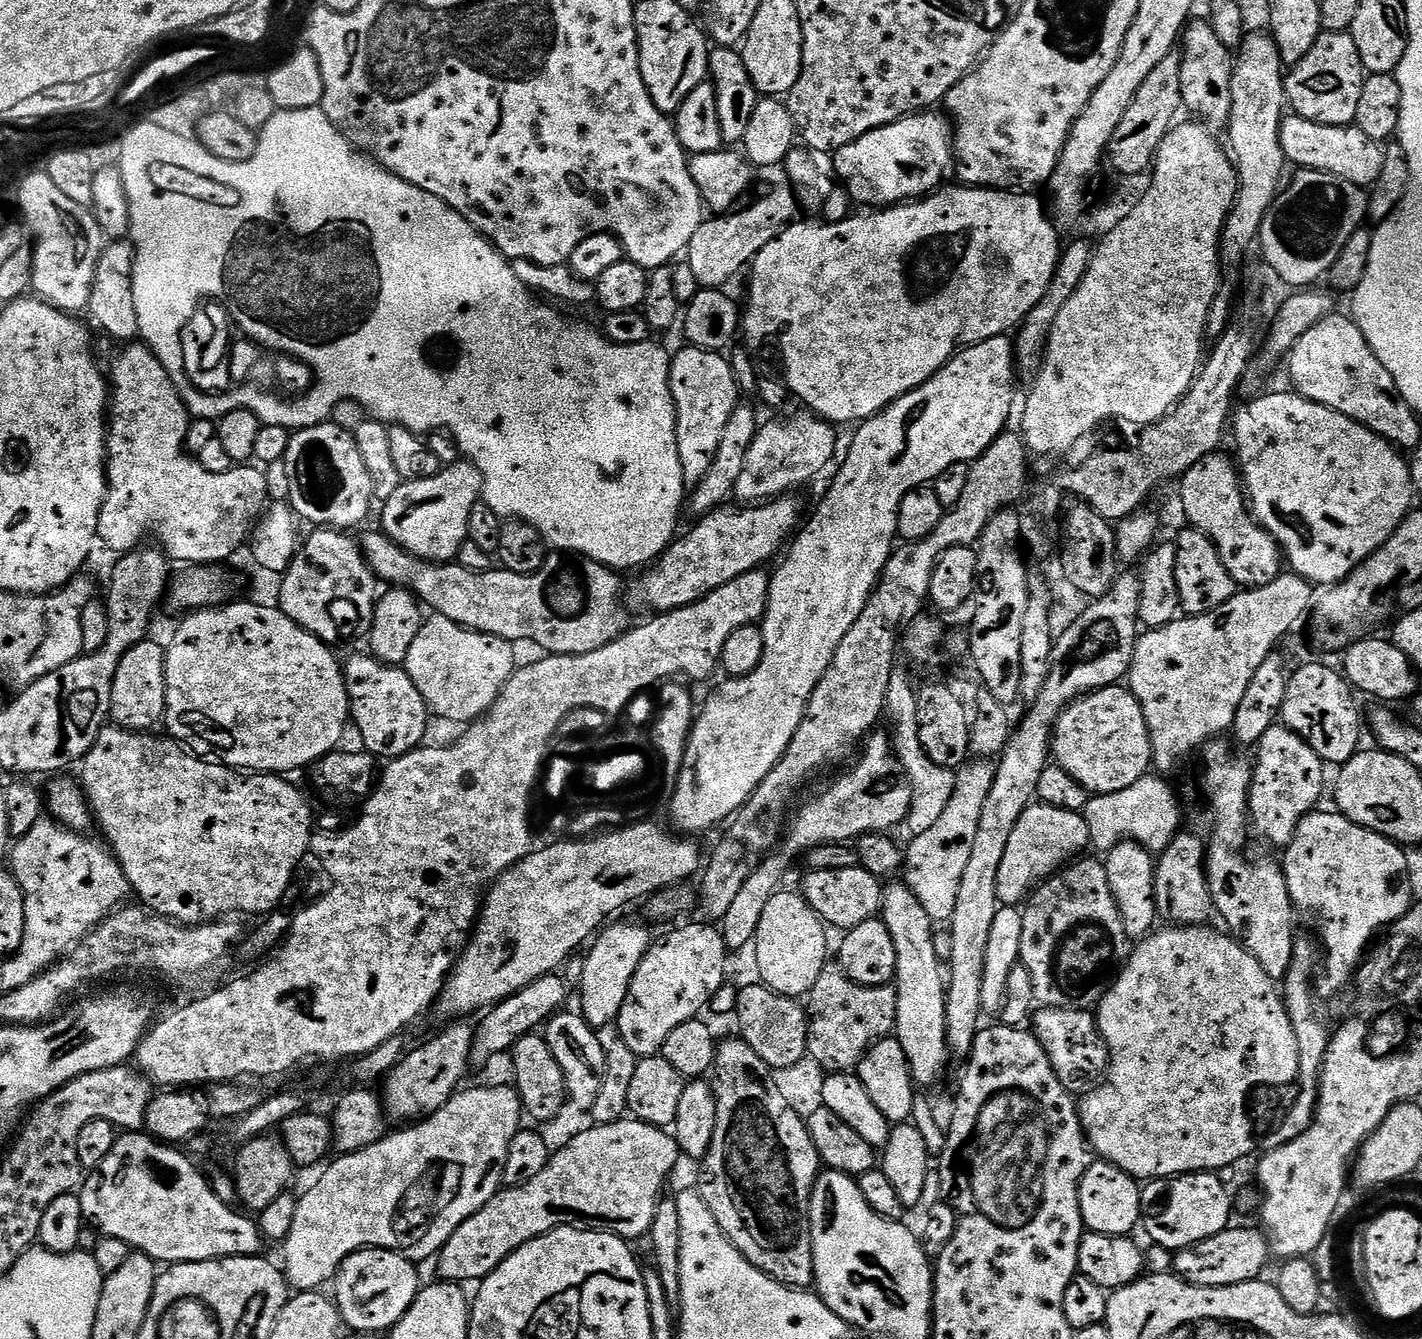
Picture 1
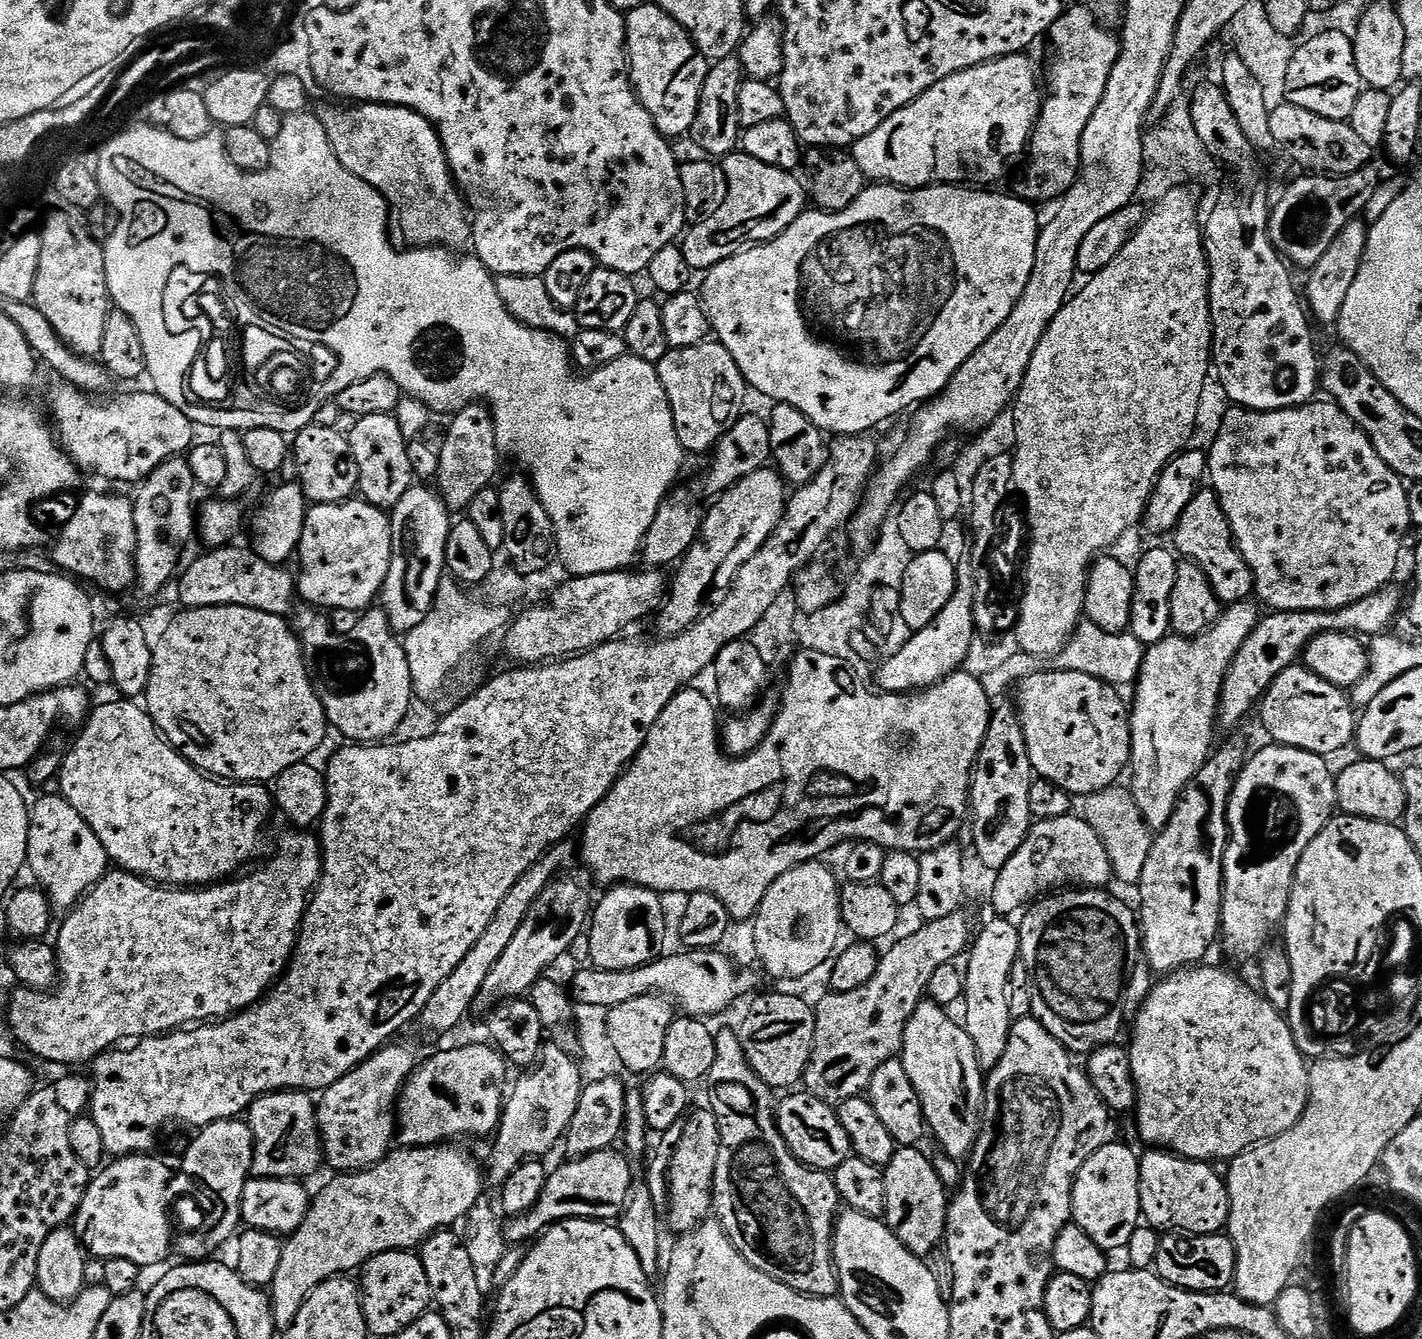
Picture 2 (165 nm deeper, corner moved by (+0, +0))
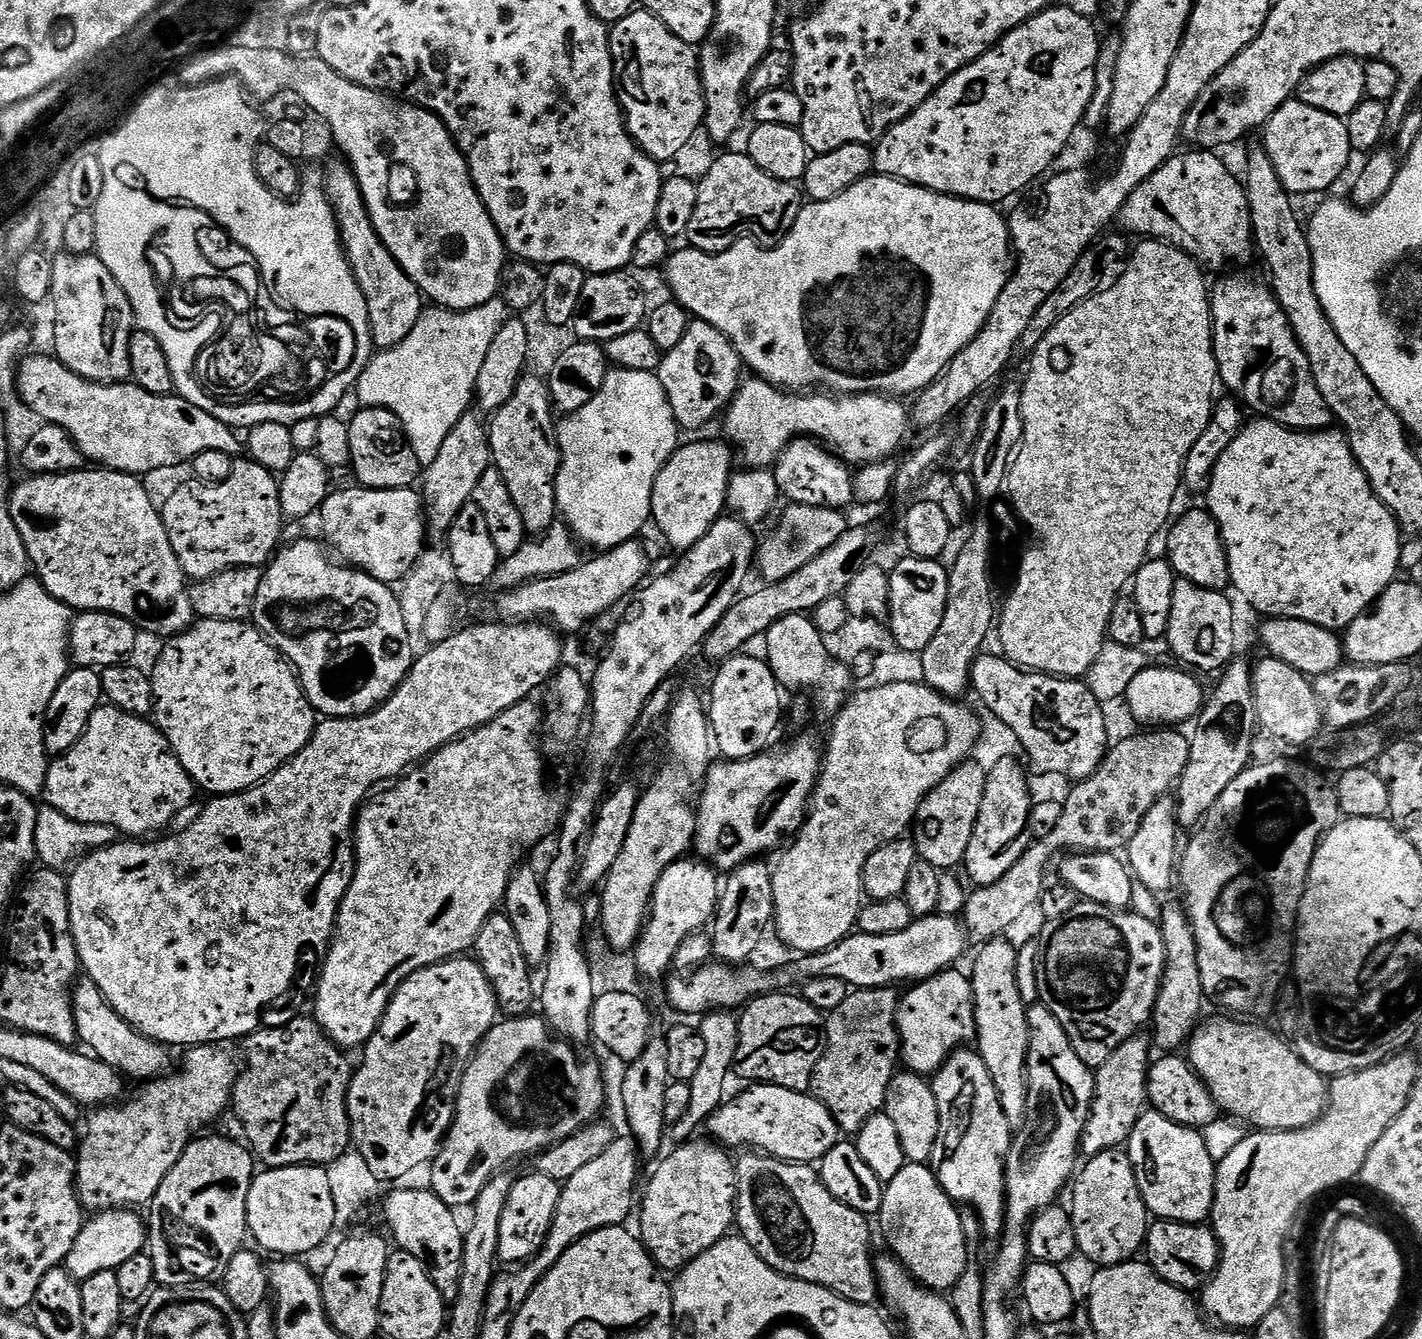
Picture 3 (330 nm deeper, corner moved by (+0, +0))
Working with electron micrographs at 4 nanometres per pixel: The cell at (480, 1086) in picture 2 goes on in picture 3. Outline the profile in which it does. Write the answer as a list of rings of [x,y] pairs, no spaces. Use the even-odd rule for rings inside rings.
[[[536,1014],[501,1019],[484,1035],[462,1078],[460,1096],[456,1100],[456,1119],[452,1121],[436,1159],[430,1164],[436,1179],[430,1184],[430,1191],[442,1198],[446,1206],[454,1210],[467,1209],[476,1203],[484,1187],[507,1169],[504,1167],[511,1160],[543,1153],[558,1142],[575,1136],[605,1111],[601,1065],[583,1060],[572,1048],[575,1047],[569,1041],[549,1028],[547,1020]]]

